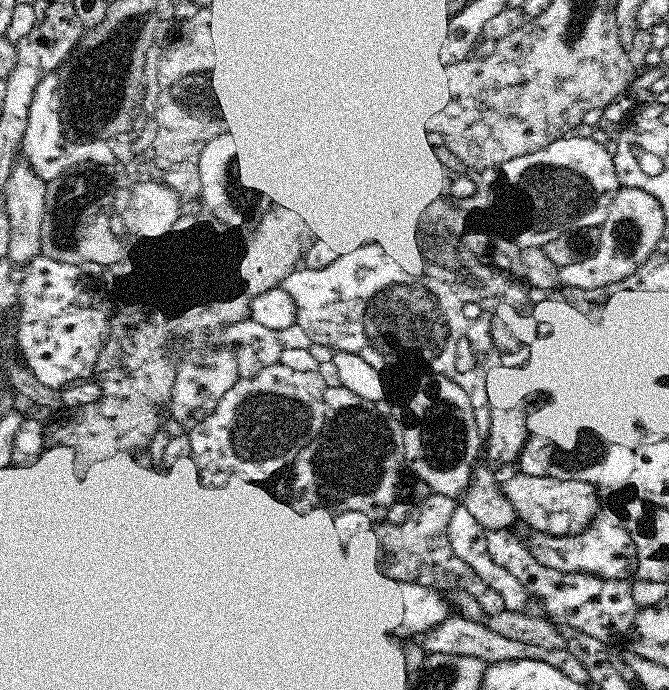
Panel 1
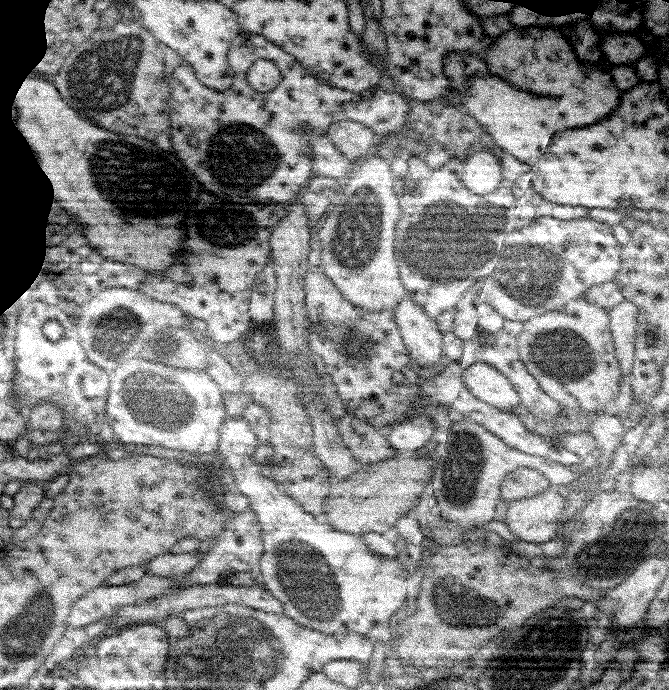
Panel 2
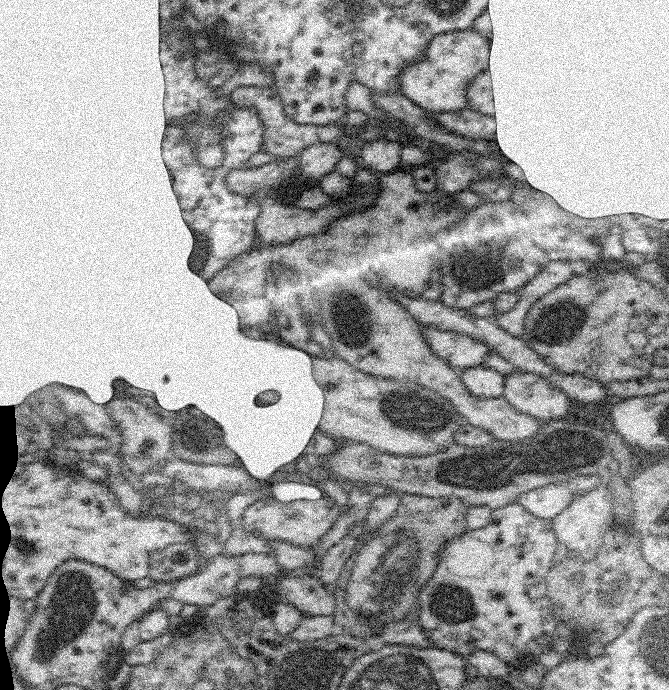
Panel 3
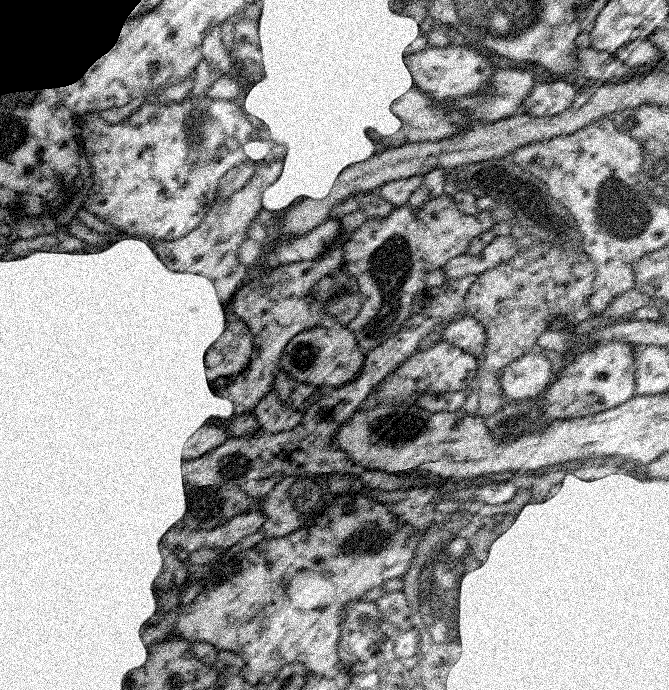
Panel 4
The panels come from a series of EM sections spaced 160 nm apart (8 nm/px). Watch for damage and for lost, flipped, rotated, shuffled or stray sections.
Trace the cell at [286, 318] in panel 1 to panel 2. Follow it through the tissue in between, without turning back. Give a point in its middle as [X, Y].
[490, 387]

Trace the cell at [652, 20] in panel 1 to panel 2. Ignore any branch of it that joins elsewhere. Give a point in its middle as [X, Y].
[29, 497]

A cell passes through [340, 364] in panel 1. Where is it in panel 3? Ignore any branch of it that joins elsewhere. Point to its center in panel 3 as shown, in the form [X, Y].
[460, 351]

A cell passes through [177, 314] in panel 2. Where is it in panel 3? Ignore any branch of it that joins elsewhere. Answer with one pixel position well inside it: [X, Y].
[147, 440]

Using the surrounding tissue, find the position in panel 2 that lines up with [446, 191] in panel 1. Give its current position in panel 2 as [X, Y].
[263, 444]

